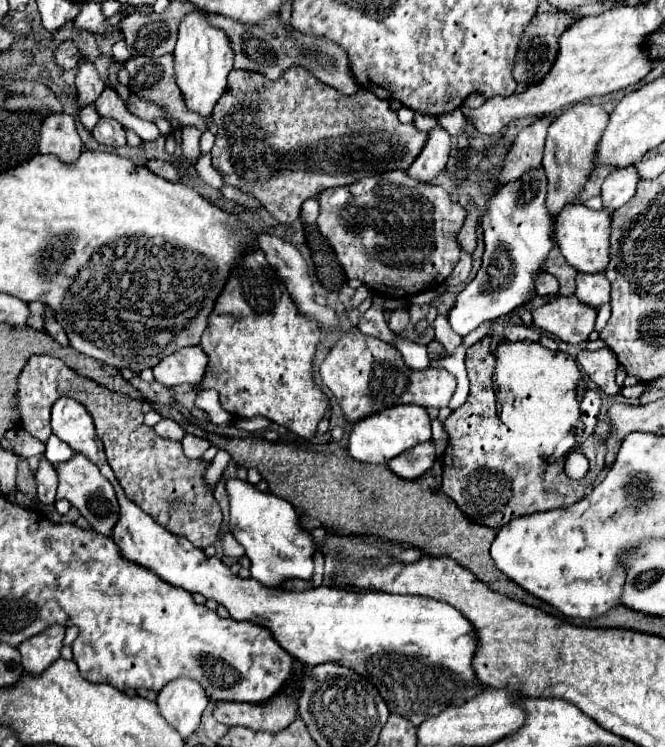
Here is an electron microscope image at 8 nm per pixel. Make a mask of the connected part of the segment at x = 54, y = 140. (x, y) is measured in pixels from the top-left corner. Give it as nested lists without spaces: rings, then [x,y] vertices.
[[[67,113],[47,117],[47,121],[41,125],[39,151],[45,155],[55,155],[63,163],[75,163],[83,151],[75,117]]]

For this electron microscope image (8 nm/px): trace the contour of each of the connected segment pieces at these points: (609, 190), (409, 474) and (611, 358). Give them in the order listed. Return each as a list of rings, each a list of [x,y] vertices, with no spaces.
[[[629,165],[623,171],[611,171],[601,187],[601,199],[605,209],[619,209],[627,199],[635,195],[635,187],[641,181],[637,167]]]
[[[419,443],[417,447],[401,453],[399,457],[389,461],[389,469],[405,479],[417,479],[427,473],[435,463],[435,445]]]
[[[599,349],[599,351],[579,351],[577,361],[581,369],[589,375],[589,379],[607,395],[615,395],[621,389],[615,385],[615,355],[611,349]]]

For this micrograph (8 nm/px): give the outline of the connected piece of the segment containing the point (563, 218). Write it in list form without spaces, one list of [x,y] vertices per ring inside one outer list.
[[[569,203],[563,207],[563,211],[555,219],[555,239],[561,255],[567,259],[569,265],[573,265],[581,273],[597,273],[605,269],[605,263],[609,259],[609,225],[611,215],[601,209],[589,209],[583,203]]]

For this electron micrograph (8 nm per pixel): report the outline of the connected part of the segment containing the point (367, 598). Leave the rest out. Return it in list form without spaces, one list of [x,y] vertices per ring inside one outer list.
[[[69,397],[57,399],[51,409],[51,427],[61,441],[91,459],[115,487],[119,521],[113,529],[113,541],[117,541],[125,559],[147,567],[175,587],[215,599],[225,605],[229,615],[237,621],[265,625],[287,653],[307,665],[337,663],[357,671],[377,687],[391,713],[403,715],[415,727],[425,715],[437,715],[437,711],[443,711],[449,703],[463,703],[485,689],[471,669],[471,657],[477,643],[475,631],[449,603],[427,597],[381,591],[357,593],[333,587],[287,593],[261,585],[251,577],[241,579],[223,561],[207,557],[189,543],[189,539],[173,535],[125,497],[115,473],[107,465],[93,419],[81,403]]]

